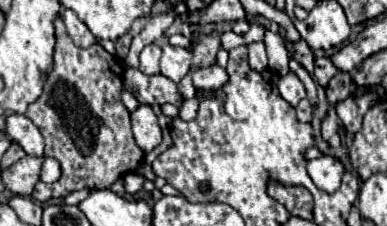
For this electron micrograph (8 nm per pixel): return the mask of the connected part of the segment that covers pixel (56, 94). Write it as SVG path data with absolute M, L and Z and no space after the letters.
M56 17L54 29L54 67L48 73L42 95L26 109L26 117L46 139L44 157L54 157L62 165L62 177L56 183L36 183L32 199L40 203L62 199L84 187L106 189L120 175L136 171L144 161L144 153L136 147L132 137L130 113L120 97L124 69L118 57L114 59L100 43L88 49L76 47L64 29L62 17Z

